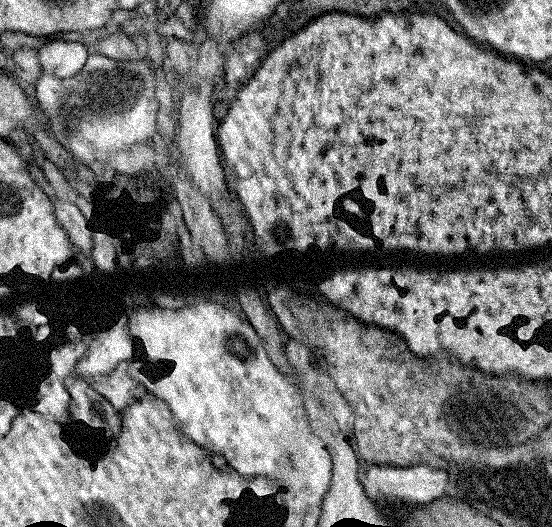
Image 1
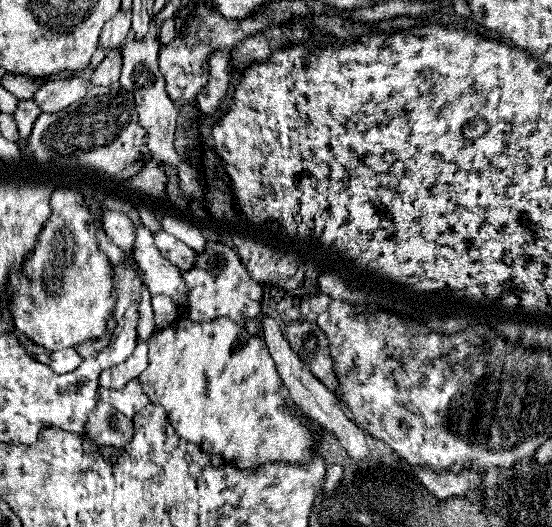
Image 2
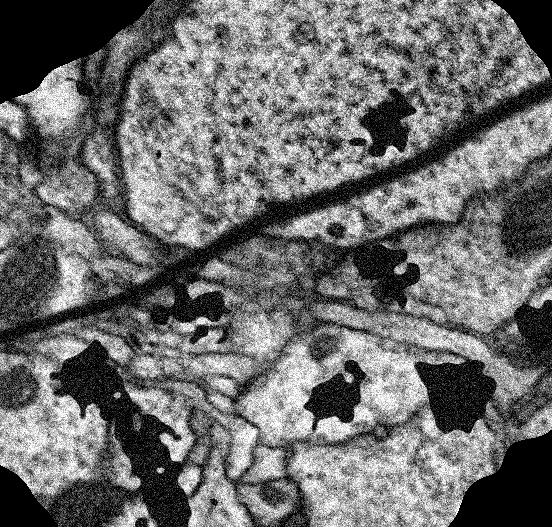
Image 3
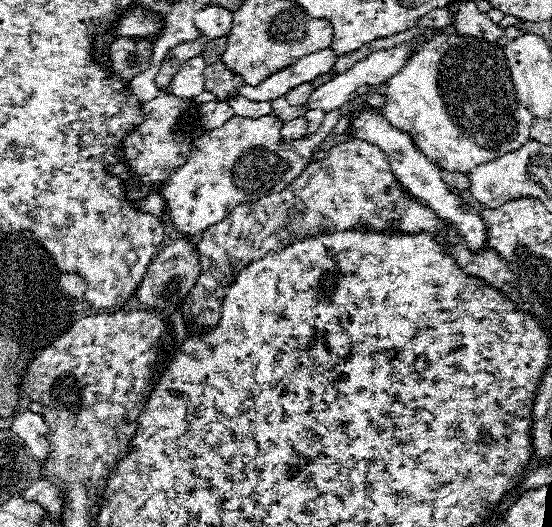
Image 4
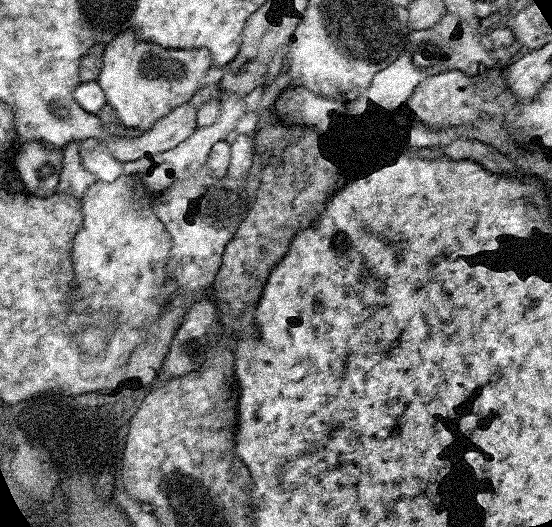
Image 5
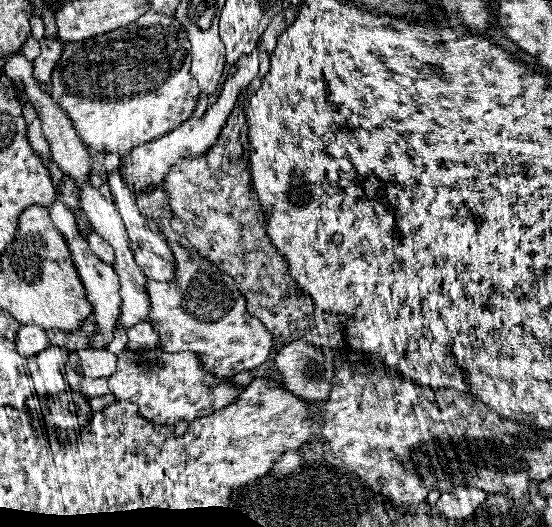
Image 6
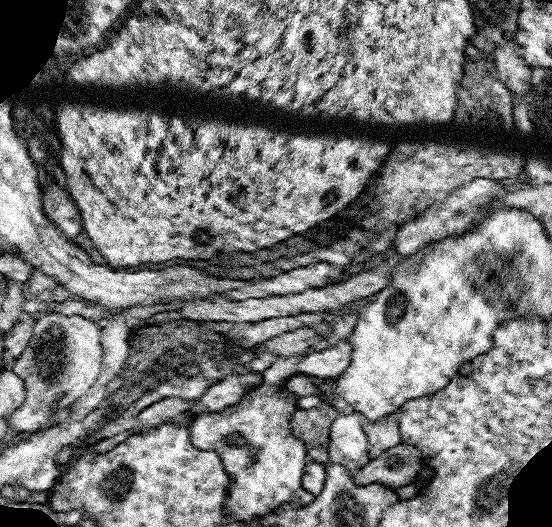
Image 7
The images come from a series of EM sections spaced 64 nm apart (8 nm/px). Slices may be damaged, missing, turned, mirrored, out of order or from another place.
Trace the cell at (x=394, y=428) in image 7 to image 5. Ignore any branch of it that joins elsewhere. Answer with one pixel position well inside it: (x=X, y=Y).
(x=74, y=180)

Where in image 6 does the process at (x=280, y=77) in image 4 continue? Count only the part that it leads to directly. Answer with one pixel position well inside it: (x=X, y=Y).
(x=100, y=278)

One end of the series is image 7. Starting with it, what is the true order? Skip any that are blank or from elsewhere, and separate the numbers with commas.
7, 1, 3, 2, 5, 6, 4

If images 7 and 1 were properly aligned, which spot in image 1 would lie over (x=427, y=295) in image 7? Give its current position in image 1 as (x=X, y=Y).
(x=262, y=386)

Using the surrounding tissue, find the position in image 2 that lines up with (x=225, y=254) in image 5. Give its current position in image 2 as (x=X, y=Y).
(x=254, y=274)

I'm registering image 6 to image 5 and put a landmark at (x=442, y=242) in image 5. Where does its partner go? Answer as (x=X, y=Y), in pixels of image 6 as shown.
(x=323, y=107)

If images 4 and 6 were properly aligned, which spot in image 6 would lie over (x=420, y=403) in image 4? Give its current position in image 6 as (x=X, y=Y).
(x=385, y=111)

